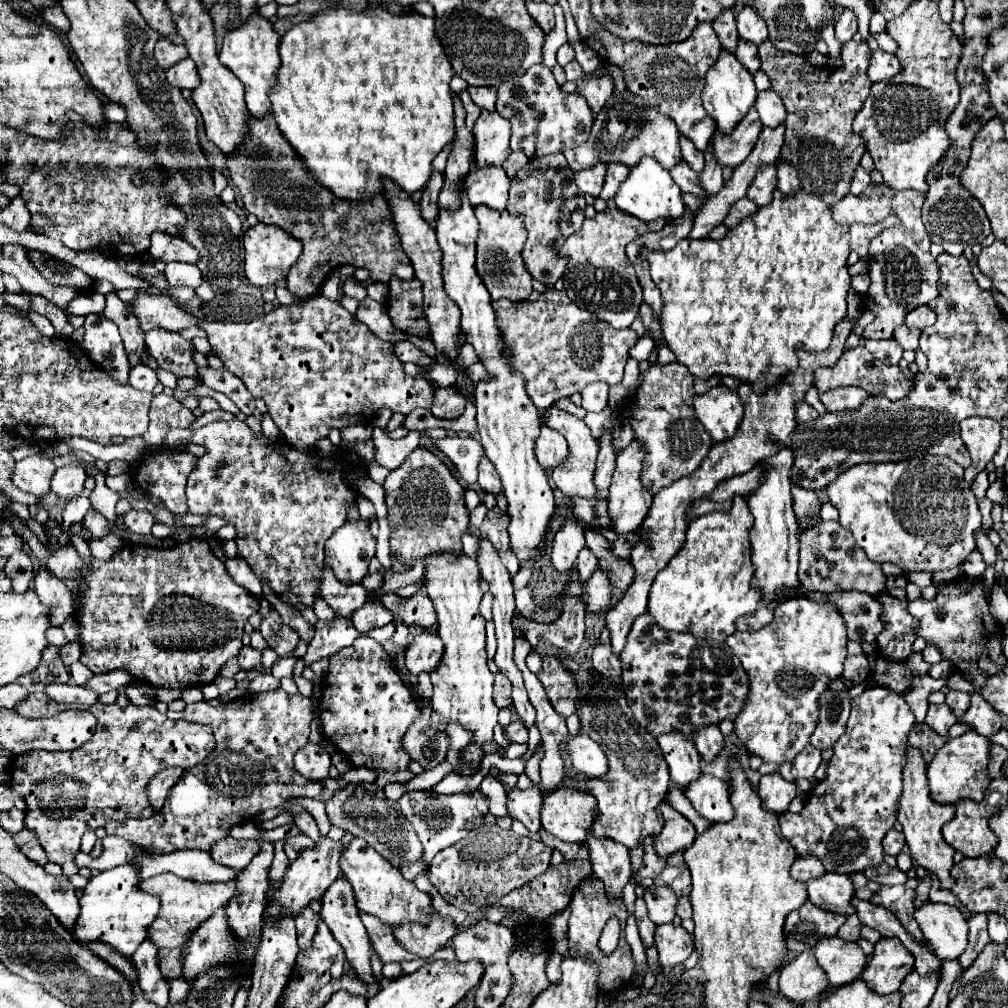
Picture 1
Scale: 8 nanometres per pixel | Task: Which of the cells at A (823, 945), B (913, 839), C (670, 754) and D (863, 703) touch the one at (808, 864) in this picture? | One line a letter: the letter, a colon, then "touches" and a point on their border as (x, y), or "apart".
A: apart
B: apart
C: apart
D: touches (815, 856)

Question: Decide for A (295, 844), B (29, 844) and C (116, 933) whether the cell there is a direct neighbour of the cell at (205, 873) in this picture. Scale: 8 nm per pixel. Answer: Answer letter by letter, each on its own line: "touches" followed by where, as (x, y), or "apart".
A: apart
B: apart
C: touches (136, 870)

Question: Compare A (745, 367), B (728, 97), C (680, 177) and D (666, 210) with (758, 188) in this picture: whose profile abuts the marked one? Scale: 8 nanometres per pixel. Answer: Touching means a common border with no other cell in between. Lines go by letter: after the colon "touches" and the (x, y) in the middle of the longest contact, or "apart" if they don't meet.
A: touches (771, 199)
B: apart
C: apart
D: apart

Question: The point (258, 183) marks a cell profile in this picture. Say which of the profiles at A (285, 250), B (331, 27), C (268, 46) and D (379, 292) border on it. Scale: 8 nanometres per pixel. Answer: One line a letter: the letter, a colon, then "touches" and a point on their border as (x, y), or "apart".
A: touches (289, 234)
B: touches (311, 173)
C: touches (258, 117)
D: touches (379, 281)

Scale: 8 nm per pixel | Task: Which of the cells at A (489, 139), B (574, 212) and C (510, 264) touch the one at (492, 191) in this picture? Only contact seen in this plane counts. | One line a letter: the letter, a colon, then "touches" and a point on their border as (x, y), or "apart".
A: touches (484, 165)
B: touches (508, 193)
C: touches (490, 207)

